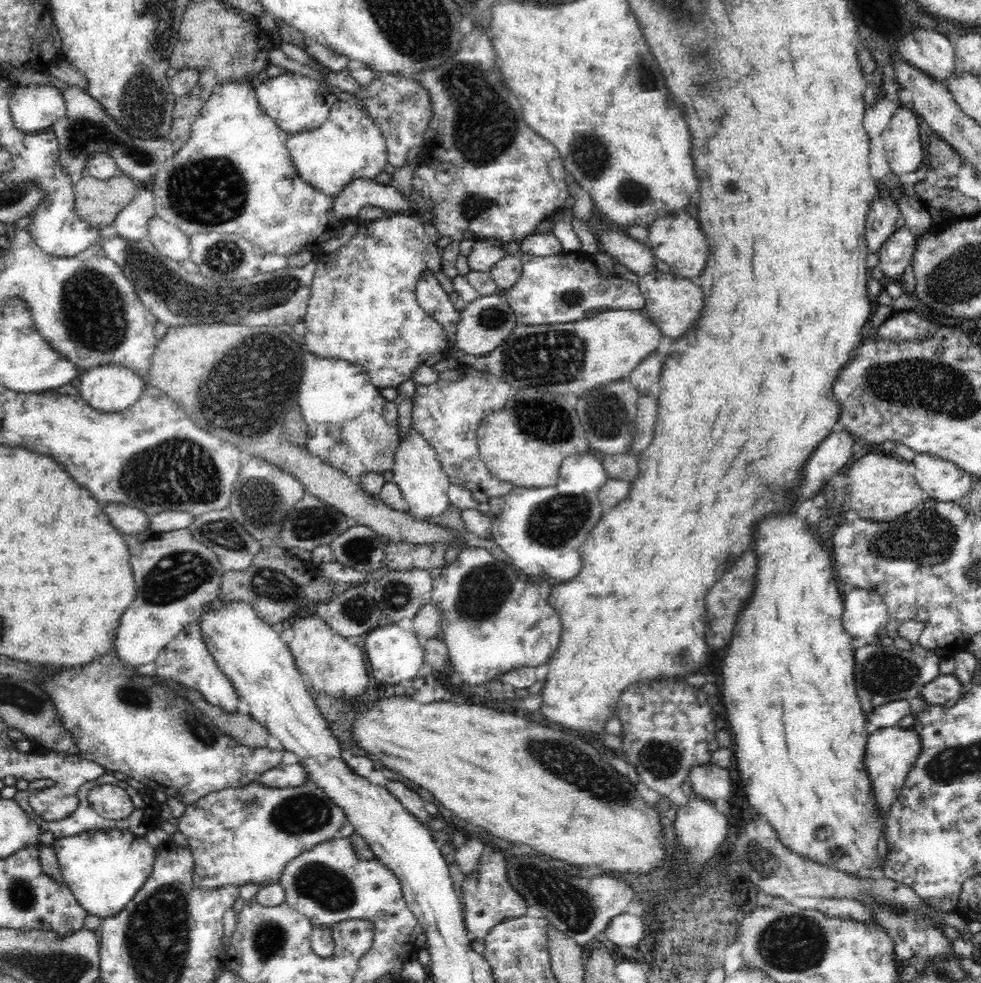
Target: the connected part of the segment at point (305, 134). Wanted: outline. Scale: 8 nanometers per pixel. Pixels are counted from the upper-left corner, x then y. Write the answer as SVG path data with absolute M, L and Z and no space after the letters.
M338 99L332 100L328 116L319 127L288 133L285 145L298 176L331 200L358 178L375 179L387 163L386 141L380 127L357 105Z

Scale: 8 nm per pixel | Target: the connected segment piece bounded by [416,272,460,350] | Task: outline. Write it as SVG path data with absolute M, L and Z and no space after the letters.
M424 272L420 276L416 286L416 295L418 305L445 328L447 332L446 343L448 343L448 350L450 350L455 344L460 315L448 294L436 279L435 274Z

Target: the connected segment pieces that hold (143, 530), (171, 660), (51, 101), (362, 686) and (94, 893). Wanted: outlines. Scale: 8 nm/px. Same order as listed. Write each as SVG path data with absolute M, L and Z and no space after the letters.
M108 503L102 505L102 511L110 518L110 523L116 530L122 530L122 534L134 534L137 537L144 537L148 533L148 515L133 506L124 504Z
M198 621L187 624L180 634L176 634L159 652L150 669L154 674L160 675L161 678L179 682L184 688L197 690L208 704L219 706L224 712L233 714L239 708L238 693L232 681L216 665L214 655L208 651L206 640L202 639L202 631L200 631Z
M50 84L17 85L9 107L14 125L24 133L46 130L66 116L66 99Z
M316 612L300 616L292 623L292 629L294 637L290 642L290 651L294 654L294 660L299 668L312 680L314 690L322 690L332 698L350 702L366 692L370 676L366 670L366 660L355 641L336 634L320 616L316 615Z
M107 828L106 830L82 832L78 836L55 838L50 845L56 851L63 882L74 893L75 900L87 914L94 914L102 920L118 914L142 889L142 886L145 886L150 874L153 874L152 868L158 851L145 839L145 836L136 836L124 828Z

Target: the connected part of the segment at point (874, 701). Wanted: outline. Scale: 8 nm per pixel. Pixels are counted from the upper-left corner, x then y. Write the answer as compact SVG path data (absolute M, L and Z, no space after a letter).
M876 642L857 648L855 650L854 679L857 695L866 716L875 706L882 703L892 702L894 699L910 700L920 694L920 690L940 674L940 661L941 657L936 651L927 651L918 645L910 650L902 650L894 645L884 646L881 642Z

